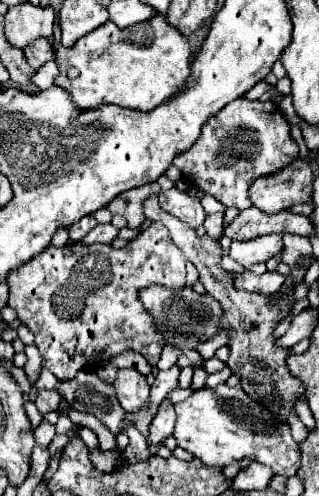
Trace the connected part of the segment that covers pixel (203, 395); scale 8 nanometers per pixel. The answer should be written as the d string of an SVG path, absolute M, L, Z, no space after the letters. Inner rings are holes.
M219 385L215 389L199 389L189 399L175 405L177 445L201 459L205 465L227 467L233 461L241 461L255 455L259 463L271 467L277 475L295 475L301 465L299 445L291 437L291 429L285 423L273 421L273 415L249 397L239 387Z

